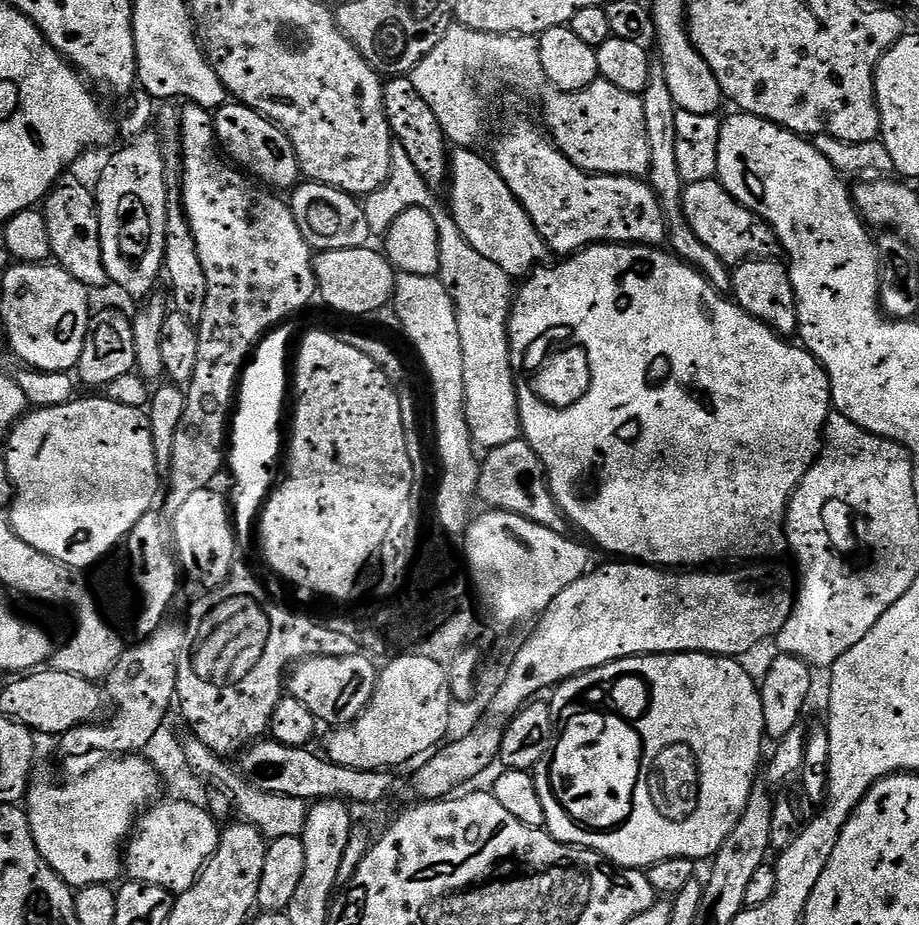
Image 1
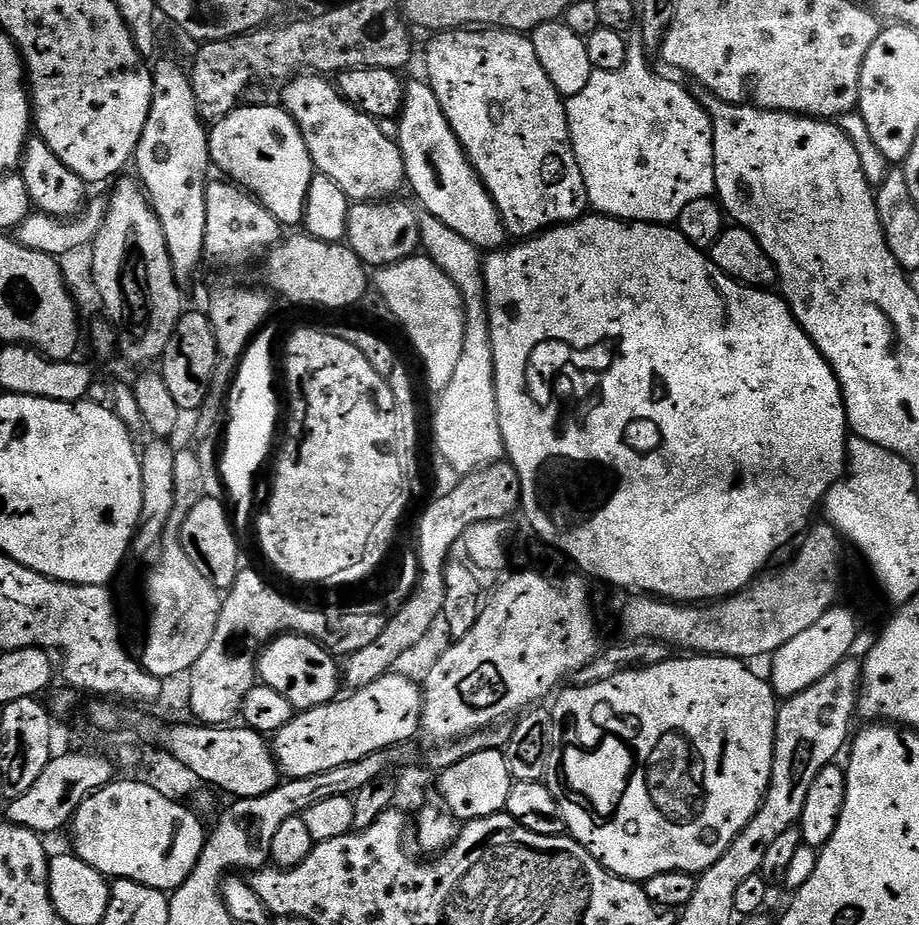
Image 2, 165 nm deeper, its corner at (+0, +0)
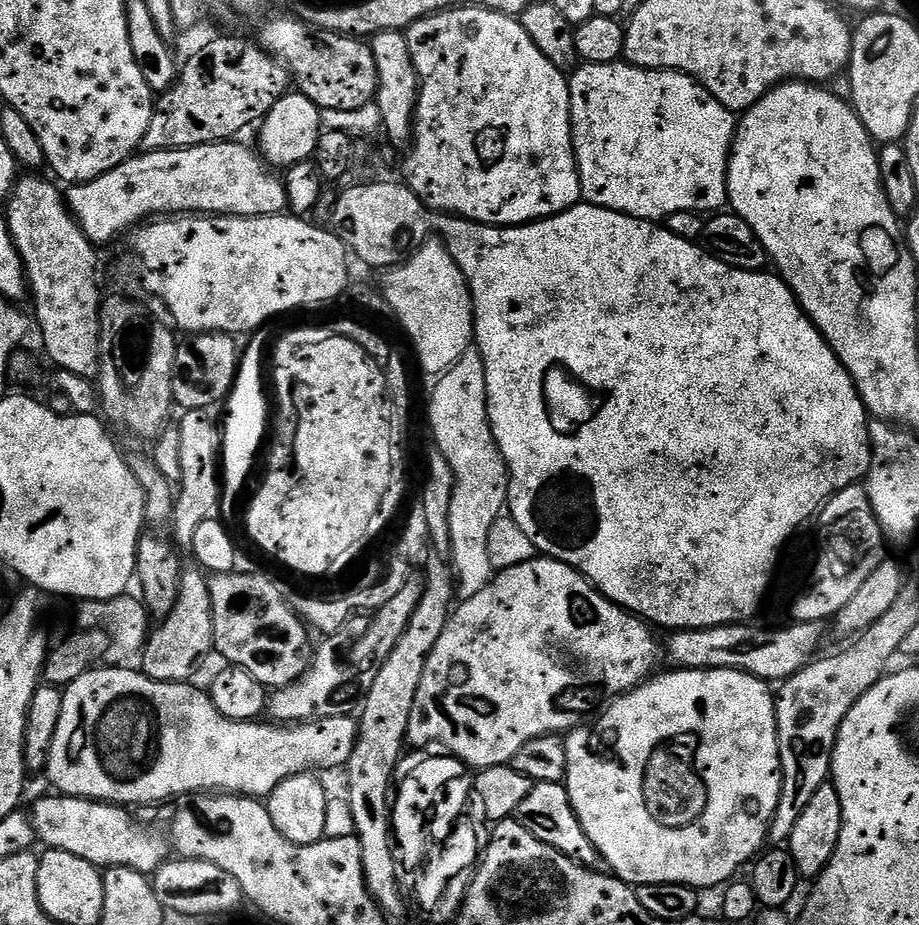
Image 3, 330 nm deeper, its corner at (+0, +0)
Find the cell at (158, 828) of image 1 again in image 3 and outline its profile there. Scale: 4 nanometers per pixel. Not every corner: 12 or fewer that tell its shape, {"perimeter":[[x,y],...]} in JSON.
{"perimeter":[[44,796],[36,839],[101,870],[151,874],[169,859],[163,835],[127,807]]}

